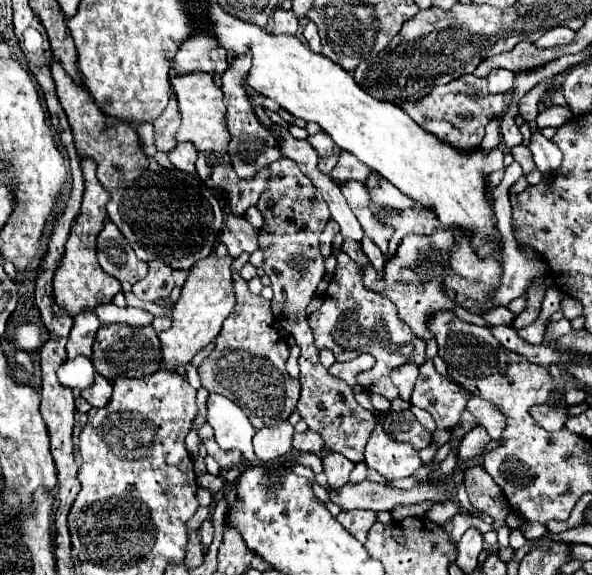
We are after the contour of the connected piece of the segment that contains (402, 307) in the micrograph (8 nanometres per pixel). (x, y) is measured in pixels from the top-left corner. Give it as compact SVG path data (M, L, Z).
M436 229L432 235L414 235L414 233L406 235L402 239L402 243L398 245L396 255L384 265L382 277L372 267L372 263L364 255L362 245L358 241L348 239L348 243L346 243L346 239L344 239L342 251L348 253L362 269L364 287L388 297L396 305L398 315L410 325L410 329L414 329L414 335L428 341L428 339L432 339L432 331L428 327L430 317L438 311L452 311L454 309L454 297L450 297L444 289L444 275L452 271L450 253L452 253L454 243L456 243L454 233L446 231L446 229Z

